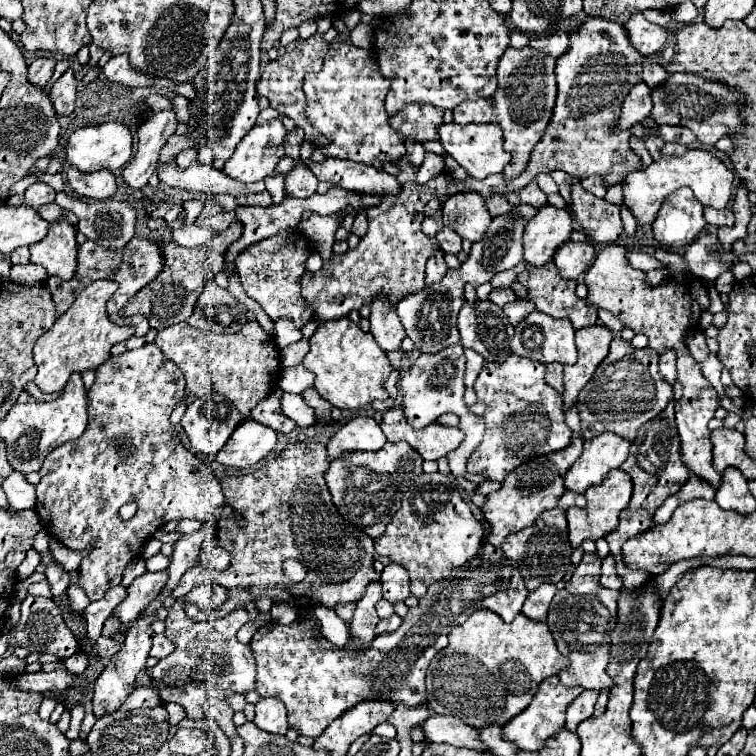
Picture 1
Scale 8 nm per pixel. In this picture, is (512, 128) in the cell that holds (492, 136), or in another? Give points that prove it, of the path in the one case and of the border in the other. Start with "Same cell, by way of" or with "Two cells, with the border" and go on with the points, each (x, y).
Two cells, with the border (454, 122), (460, 125), (489, 123), (501, 127), (504, 138), (503, 148), (511, 155), (511, 161), (505, 166), (502, 174)

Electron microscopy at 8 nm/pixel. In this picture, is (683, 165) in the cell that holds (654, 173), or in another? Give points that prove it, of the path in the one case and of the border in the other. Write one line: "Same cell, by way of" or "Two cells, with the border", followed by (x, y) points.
Same cell, by way of (668, 167)

